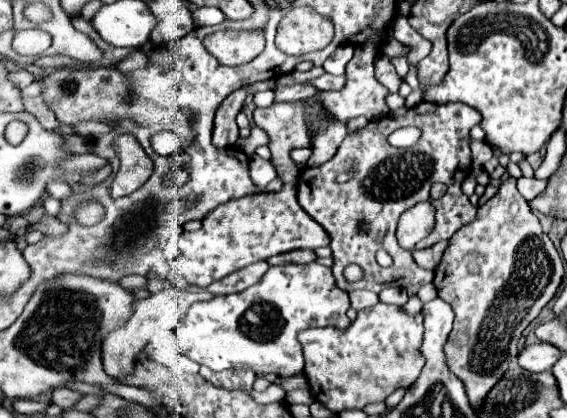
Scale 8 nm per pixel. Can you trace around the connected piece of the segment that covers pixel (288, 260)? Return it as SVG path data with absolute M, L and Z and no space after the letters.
M297 250L297 252L271 256L267 262L271 266L279 266L279 264L311 264L315 260L317 260L317 254L313 250Z

